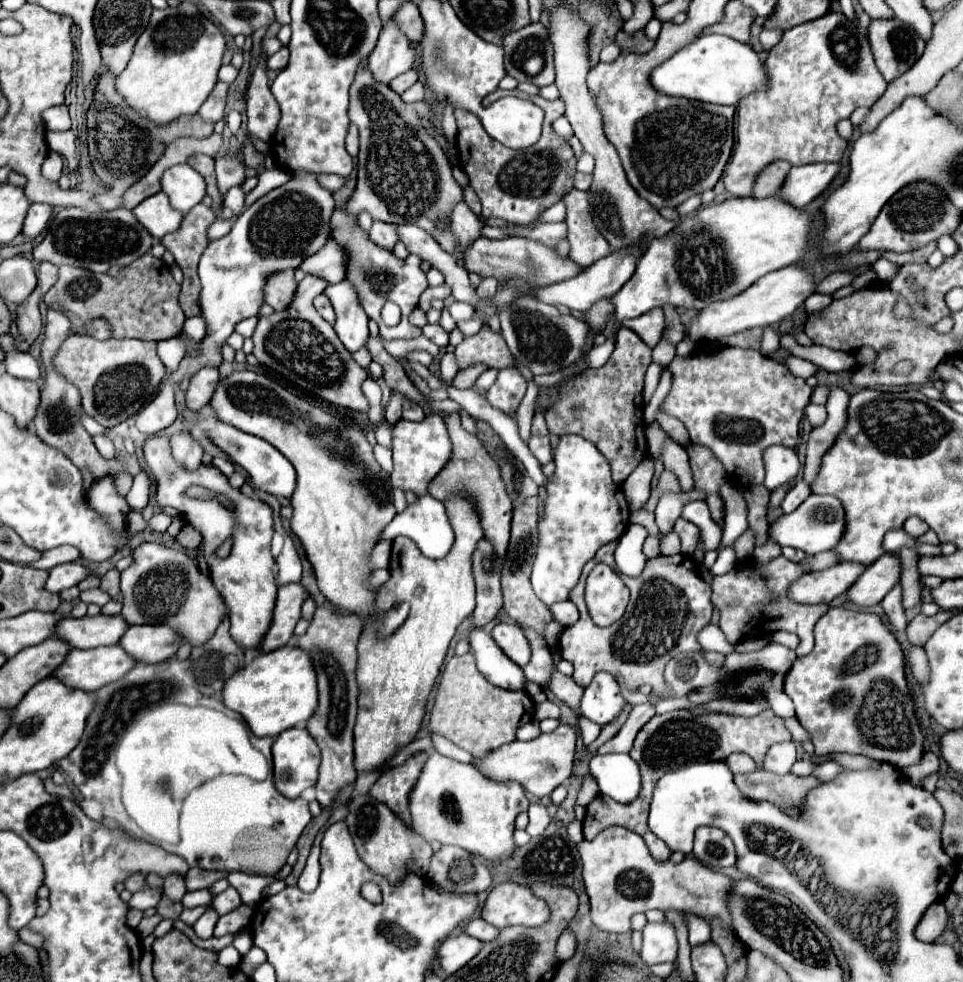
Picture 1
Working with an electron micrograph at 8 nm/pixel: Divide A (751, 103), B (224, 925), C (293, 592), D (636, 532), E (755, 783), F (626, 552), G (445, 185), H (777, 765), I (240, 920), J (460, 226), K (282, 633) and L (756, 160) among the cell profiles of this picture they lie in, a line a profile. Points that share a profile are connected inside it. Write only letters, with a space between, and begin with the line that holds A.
A L
B I
C K
D F
E
G
H
J

